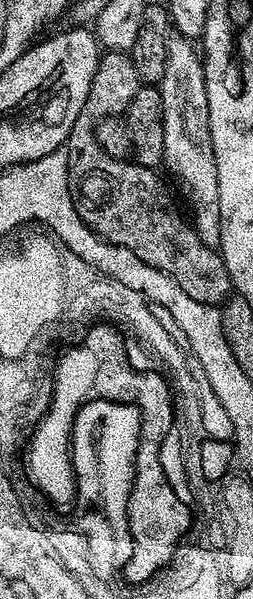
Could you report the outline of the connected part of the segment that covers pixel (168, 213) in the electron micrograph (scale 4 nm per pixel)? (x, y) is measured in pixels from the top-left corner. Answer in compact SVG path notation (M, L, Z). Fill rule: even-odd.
M103 51L98 58L96 74L92 74L92 86L88 86L88 98L84 98L84 106L80 106L80 114L76 114L76 122L72 122L72 130L68 134L64 151L68 158L68 190L74 203L74 209L80 214L82 221L101 240L115 244L117 248L128 250L140 258L140 262L148 262L156 270L168 274L188 294L188 298L196 298L196 302L221 305L231 295L230 275L224 266L221 255L215 249L200 242L194 225L186 216L178 213L174 200L155 169L145 168L143 164L131 162L129 159L117 160L104 150L100 150L100 142L96 142L96 126L109 116L122 116L128 102L136 98L136 90L140 86L136 66L129 55L124 52Z

